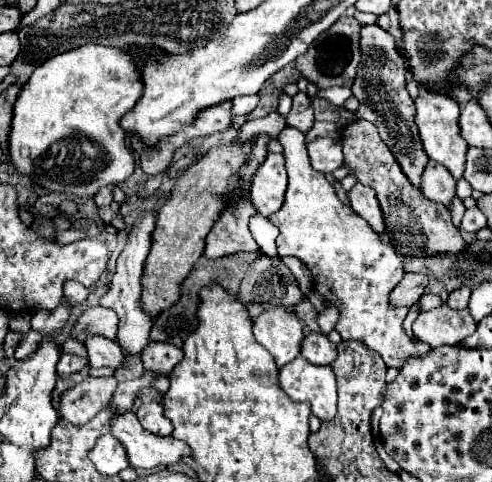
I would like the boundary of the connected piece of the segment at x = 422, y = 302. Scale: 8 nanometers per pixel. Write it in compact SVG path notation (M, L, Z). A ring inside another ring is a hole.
M421 295L421 299L417 301L419 311L431 311L431 309L435 309L439 305L443 305L443 303L441 303L441 299L437 295Z

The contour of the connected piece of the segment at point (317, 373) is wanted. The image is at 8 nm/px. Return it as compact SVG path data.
M297 357L279 369L279 387L293 401L309 401L319 419L337 415L337 383L331 367L317 367Z

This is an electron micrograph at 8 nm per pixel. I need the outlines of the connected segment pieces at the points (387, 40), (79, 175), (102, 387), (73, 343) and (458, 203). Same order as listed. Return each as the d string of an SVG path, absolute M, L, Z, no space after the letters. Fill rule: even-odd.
M363 25L361 29L361 67L357 69L357 79L351 87L353 95L359 99L359 109L355 111L357 119L371 121L377 125L381 139L395 155L397 163L401 165L407 179L419 189L421 187L421 173L425 171L429 157L425 155L417 125L413 121L413 99L405 89L405 59L395 49L393 37L383 31L379 25Z
M85 45L47 59L21 87L19 97L13 105L9 131L9 161L15 167L15 173L29 177L45 191L69 193L81 199L91 199L101 187L109 183L125 181L135 171L135 157L131 147L127 145L127 133L121 131L123 127L119 121L135 107L141 93L141 73L133 65L131 57L121 49ZM81 145L91 145L91 151L97 153L97 159L89 161L89 171L81 171Z
M87 377L79 385L65 391L59 405L59 415L73 425L83 425L109 405L115 387L115 377Z
M67 339L63 343L63 351L69 353L69 355L81 355L81 357L87 357L87 351L83 347L83 343L79 343L77 339Z
M455 197L453 201L451 201L451 217L453 217L453 225L455 227L459 227L459 221L461 221L461 217L463 217L463 213L465 213L465 205L463 205L463 201L459 199L459 197Z

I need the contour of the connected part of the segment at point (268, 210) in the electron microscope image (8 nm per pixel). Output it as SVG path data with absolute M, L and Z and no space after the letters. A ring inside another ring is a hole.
M267 153L265 161L257 167L251 183L251 199L259 215L269 217L283 205L287 189L287 171L281 153Z

